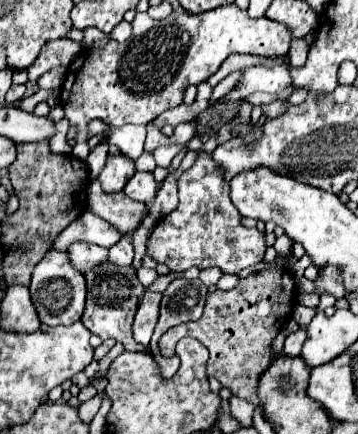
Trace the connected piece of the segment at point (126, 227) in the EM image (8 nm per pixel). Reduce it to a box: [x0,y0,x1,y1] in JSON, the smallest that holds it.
[88,182,147,234]

